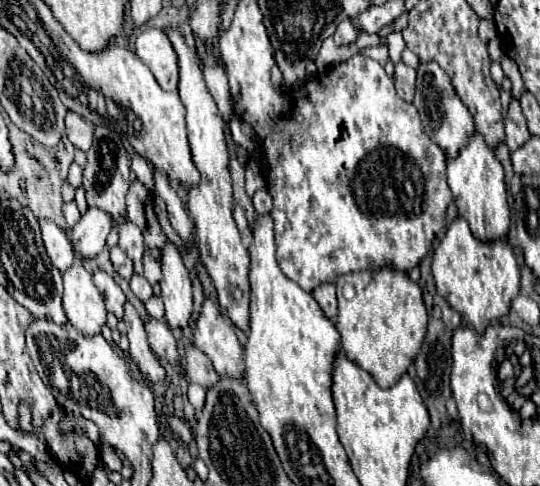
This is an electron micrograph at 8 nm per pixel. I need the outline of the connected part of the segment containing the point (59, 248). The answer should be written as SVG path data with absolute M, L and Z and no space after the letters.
M43 221L41 235L43 235L43 243L51 263L63 273L67 267L73 265L73 259L75 259L75 251L67 233L53 221Z

